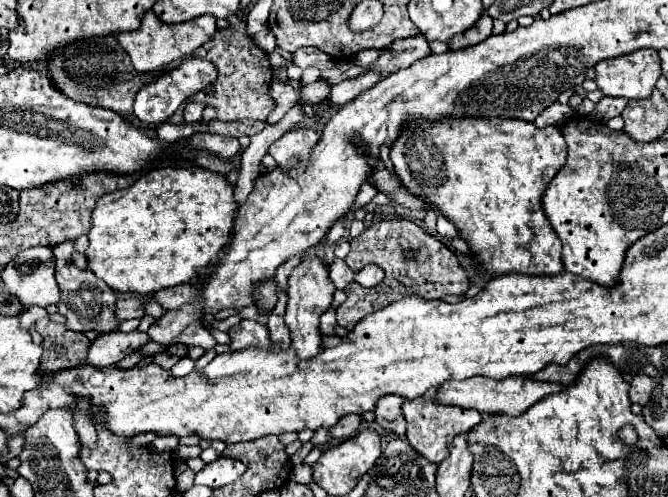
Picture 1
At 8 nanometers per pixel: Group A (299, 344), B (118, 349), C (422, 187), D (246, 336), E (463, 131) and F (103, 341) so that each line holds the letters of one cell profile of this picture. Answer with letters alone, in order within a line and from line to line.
A
B F
C E
D

